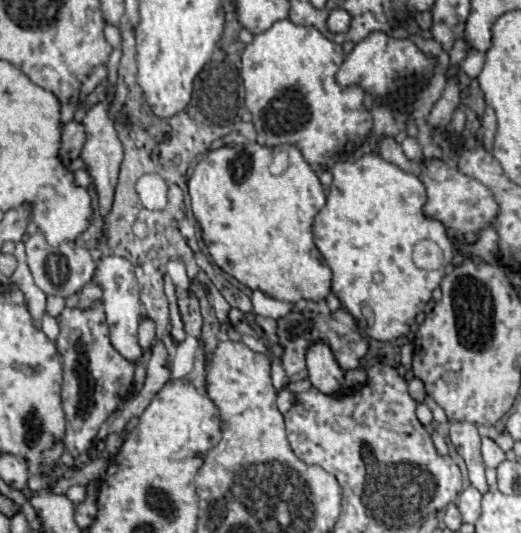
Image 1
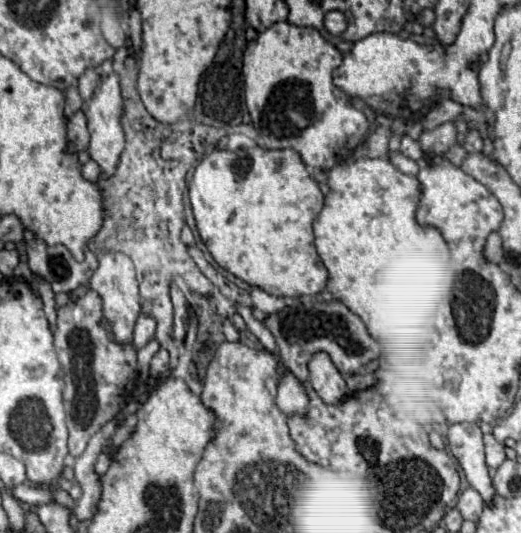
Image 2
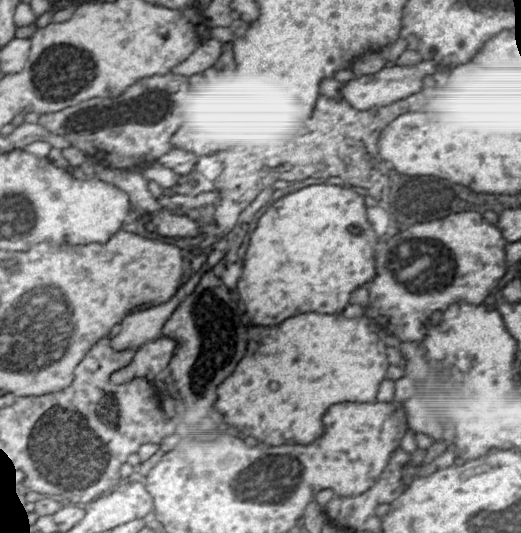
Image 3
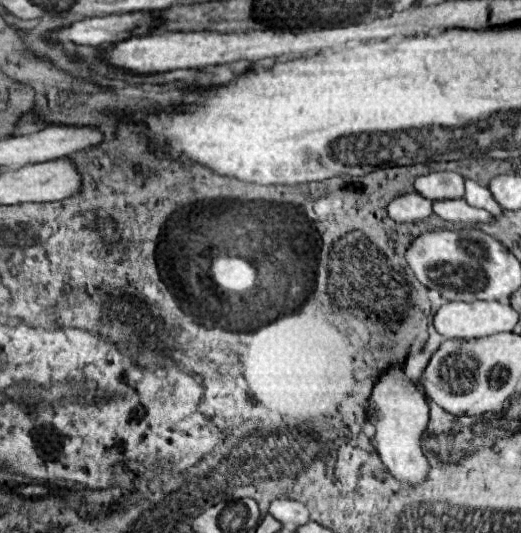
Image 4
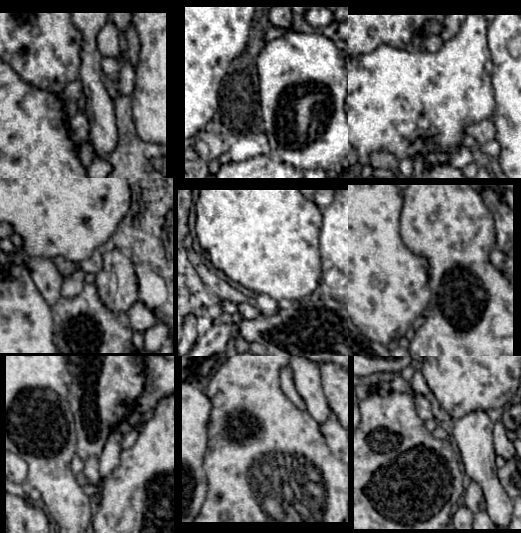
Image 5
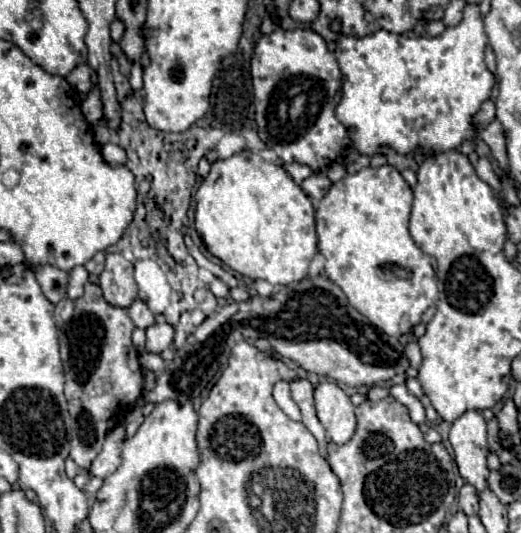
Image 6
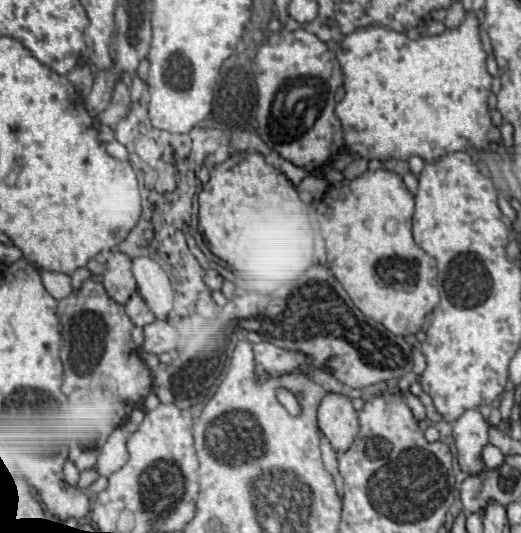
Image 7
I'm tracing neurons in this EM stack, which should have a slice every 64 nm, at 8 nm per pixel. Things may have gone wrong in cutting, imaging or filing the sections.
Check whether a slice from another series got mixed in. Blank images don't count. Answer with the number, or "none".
4

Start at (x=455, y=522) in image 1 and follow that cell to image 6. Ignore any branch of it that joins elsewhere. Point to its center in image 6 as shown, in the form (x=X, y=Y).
(x=458, y=529)

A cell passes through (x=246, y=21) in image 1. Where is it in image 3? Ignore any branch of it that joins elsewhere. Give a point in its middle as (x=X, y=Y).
(x=514, y=224)

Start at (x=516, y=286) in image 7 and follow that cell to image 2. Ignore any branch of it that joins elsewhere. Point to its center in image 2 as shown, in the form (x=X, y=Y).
(x=469, y=354)

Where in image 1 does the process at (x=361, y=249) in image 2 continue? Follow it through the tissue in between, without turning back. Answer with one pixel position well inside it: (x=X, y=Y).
(x=374, y=216)

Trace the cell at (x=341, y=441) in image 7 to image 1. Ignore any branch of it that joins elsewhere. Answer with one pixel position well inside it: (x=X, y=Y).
(x=324, y=373)

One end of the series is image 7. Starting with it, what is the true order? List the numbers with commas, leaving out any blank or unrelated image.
7, 6, 5, 3, 2, 1

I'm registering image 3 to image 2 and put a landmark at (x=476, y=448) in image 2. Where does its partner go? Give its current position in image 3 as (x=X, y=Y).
(x=124, y=513)

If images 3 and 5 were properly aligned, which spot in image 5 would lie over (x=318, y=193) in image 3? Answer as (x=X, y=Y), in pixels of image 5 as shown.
(x=203, y=207)

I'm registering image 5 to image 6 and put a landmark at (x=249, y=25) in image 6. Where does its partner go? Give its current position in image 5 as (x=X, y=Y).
(x=259, y=31)

